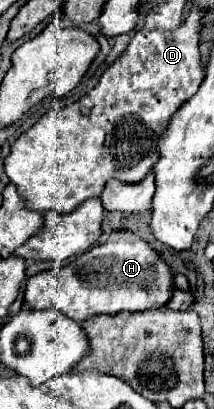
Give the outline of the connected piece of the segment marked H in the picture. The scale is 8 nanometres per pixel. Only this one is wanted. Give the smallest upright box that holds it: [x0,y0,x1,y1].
[25,231,173,323]

